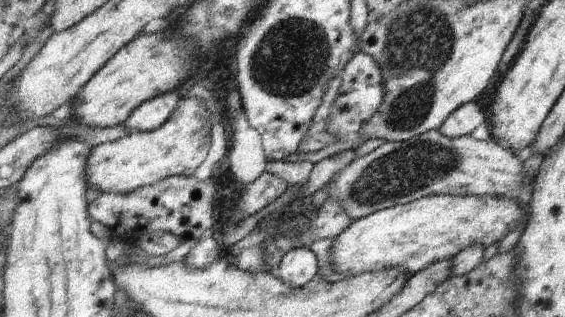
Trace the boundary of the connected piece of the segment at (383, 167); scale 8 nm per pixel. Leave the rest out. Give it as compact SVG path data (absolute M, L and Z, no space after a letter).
M429 130L411 140L384 142L377 149L352 161L337 178L330 182L328 197L339 199L340 207L357 221L379 210L405 205L416 199L436 195L489 195L493 197L517 197L521 185L525 185L525 169L516 154L496 141L477 140L470 135L445 137L439 130Z

